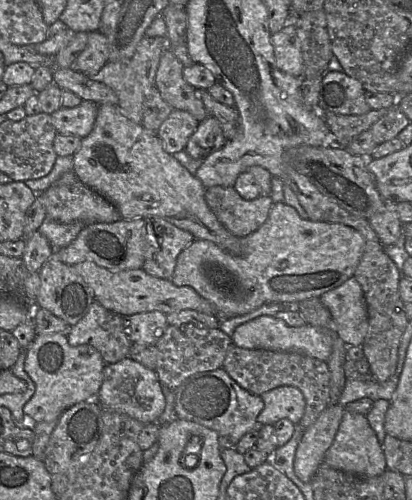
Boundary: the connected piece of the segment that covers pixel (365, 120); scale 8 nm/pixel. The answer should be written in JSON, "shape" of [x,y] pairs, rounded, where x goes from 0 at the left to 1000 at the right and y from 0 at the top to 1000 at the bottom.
{"shape":[[[942,216],[898,220],[879,230],[830,230],[811,224],[784,224],[786,242],[803,262],[811,288],[823,294],[842,294],[852,280],[869,268],[900,258]]]}

